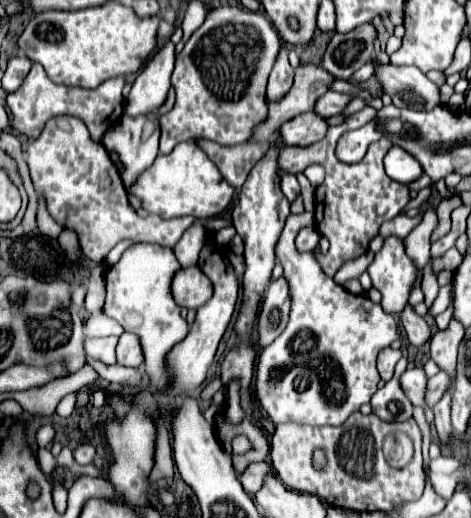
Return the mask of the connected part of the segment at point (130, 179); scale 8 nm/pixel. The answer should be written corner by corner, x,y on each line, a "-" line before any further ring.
155,114
149,116
123,116
109,134
109,146
119,152
119,158
125,166
121,172
125,188
133,186
159,152
159,122

